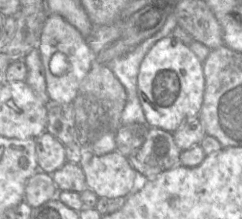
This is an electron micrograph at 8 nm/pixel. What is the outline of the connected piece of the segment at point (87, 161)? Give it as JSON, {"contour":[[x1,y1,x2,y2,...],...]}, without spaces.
{"contour":[[82,148,79,165,86,177,86,188,99,198,115,199,126,195,137,176,128,157,116,150,98,156,91,148]]}

